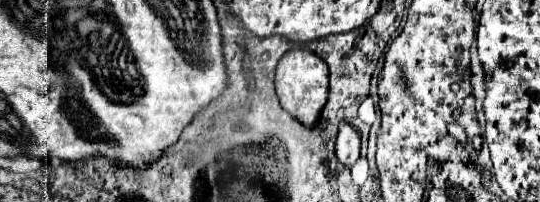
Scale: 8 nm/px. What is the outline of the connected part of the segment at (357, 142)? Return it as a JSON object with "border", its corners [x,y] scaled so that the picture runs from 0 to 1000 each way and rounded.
{"border":[[[635,599],[631,629],[628,629],[624,718],[620,718],[628,797],[635,817],[650,827],[661,797],[661,777],[665,777],[665,728],[669,728],[669,668],[665,668],[665,649],[646,599]]]}

